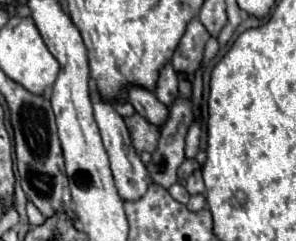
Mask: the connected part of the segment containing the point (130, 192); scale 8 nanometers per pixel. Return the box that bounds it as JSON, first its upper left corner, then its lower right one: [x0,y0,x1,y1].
[91,91,151,201]

